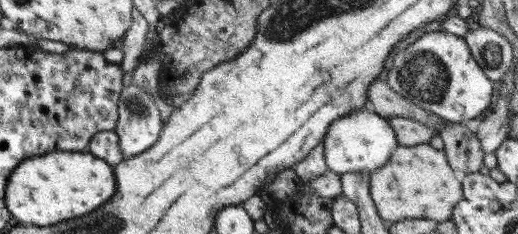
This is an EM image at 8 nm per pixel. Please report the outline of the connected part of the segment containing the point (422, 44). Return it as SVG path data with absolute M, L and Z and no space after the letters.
M435 27L424 29L422 36L406 45L392 57L392 65L388 69L385 84L398 93L402 99L411 105L419 107L424 112L436 114L446 122L475 122L483 116L483 111L492 106L494 84L474 61L464 39L451 33L443 32Z

